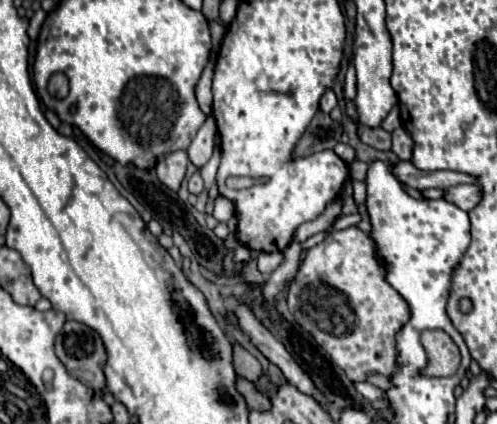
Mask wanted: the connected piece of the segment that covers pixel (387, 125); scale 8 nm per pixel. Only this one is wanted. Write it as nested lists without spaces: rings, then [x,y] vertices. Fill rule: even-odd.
[[[395,105],[387,115],[387,118],[381,122],[381,128],[387,132],[393,132],[395,128],[399,128],[401,124],[400,112],[398,105]]]

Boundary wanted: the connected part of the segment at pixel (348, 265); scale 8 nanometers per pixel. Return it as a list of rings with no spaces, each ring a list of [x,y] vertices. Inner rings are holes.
[[[351,226],[339,232],[331,232],[325,236],[323,242],[307,250],[305,260],[293,278],[287,294],[287,304],[301,328],[305,328],[315,342],[325,350],[326,358],[334,365],[341,368],[353,382],[365,380],[369,372],[379,372],[389,376],[395,364],[395,332],[405,324],[409,318],[409,308],[401,296],[389,284],[385,284],[385,272],[377,260],[373,240],[359,228]]]

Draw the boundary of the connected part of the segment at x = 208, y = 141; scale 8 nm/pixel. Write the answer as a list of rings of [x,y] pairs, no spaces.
[[[207,116],[205,124],[201,126],[201,130],[197,132],[197,136],[191,140],[191,146],[187,148],[189,160],[191,164],[195,164],[197,168],[203,168],[211,154],[213,154],[213,146],[215,146],[215,120],[211,116]]]

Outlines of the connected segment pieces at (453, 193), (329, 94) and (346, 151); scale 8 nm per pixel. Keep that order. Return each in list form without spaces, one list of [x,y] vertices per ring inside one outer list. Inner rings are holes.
[[[459,184],[459,186],[443,190],[443,198],[447,202],[459,206],[461,210],[471,210],[479,202],[481,190],[475,184]]]
[[[329,89],[321,98],[319,110],[329,114],[335,107],[338,106],[338,99],[334,91]]]
[[[339,142],[334,147],[334,152],[345,162],[352,163],[355,158],[355,150],[349,146],[349,144],[344,144]]]

